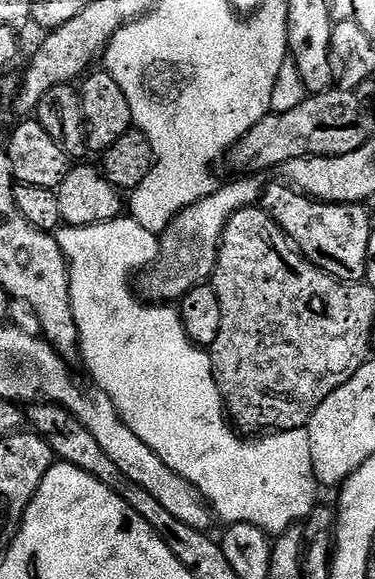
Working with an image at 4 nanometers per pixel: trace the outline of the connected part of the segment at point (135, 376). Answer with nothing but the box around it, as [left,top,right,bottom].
[54,216,318,536]

